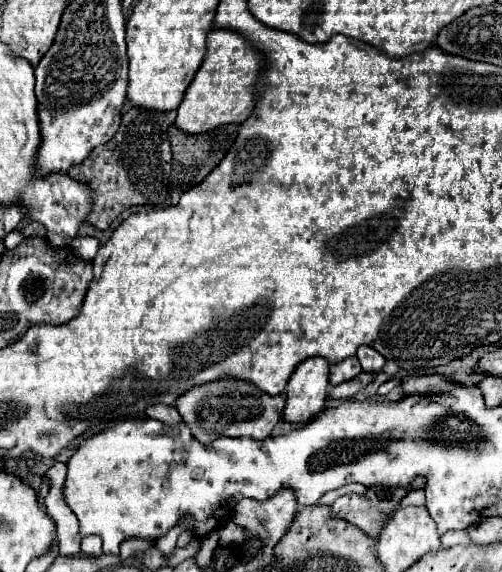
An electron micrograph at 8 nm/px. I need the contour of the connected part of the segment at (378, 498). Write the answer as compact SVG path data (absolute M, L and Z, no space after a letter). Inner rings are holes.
M417 477L407 489L389 489L381 485L371 485L367 487L365 495L343 495L331 505L331 515L337 519L343 519L355 527L359 527L363 533L369 537L377 539L385 525L385 517L401 503L401 499L413 491L413 489L423 489L425 479Z

